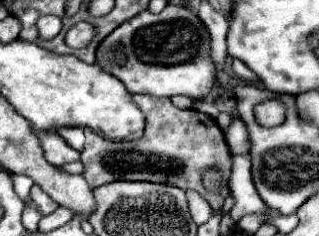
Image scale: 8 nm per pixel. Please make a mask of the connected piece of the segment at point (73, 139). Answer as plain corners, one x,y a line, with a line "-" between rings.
74,127
74,129
58,129
58,135
68,141
68,145
76,151
82,151
84,149
84,131

